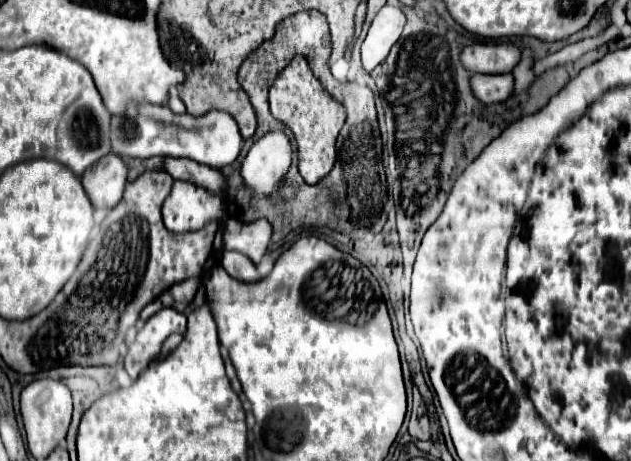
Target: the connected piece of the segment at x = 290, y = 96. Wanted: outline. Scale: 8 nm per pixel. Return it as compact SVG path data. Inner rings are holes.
M295 57L285 69L277 81L273 83L269 91L269 105L271 115L291 129L297 141L297 155L299 155L299 173L305 179L305 183L315 185L321 181L335 163L335 141L339 135L339 129L345 119L345 111L339 103L335 103L323 85L315 79L311 73L307 61L303 57Z

